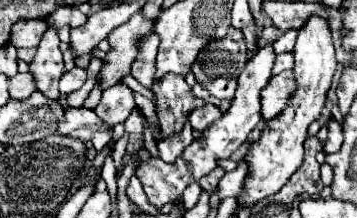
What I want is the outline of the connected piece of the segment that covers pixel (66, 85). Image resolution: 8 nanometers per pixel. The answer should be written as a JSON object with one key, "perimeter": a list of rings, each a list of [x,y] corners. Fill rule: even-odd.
{"perimeter":[[[77,66],[71,70],[71,72],[65,72],[63,78],[61,78],[61,94],[71,94],[75,90],[79,90],[83,84],[85,84],[85,70],[77,70]],[[77,72],[79,72],[79,78],[83,78],[83,82],[77,82]]]}

